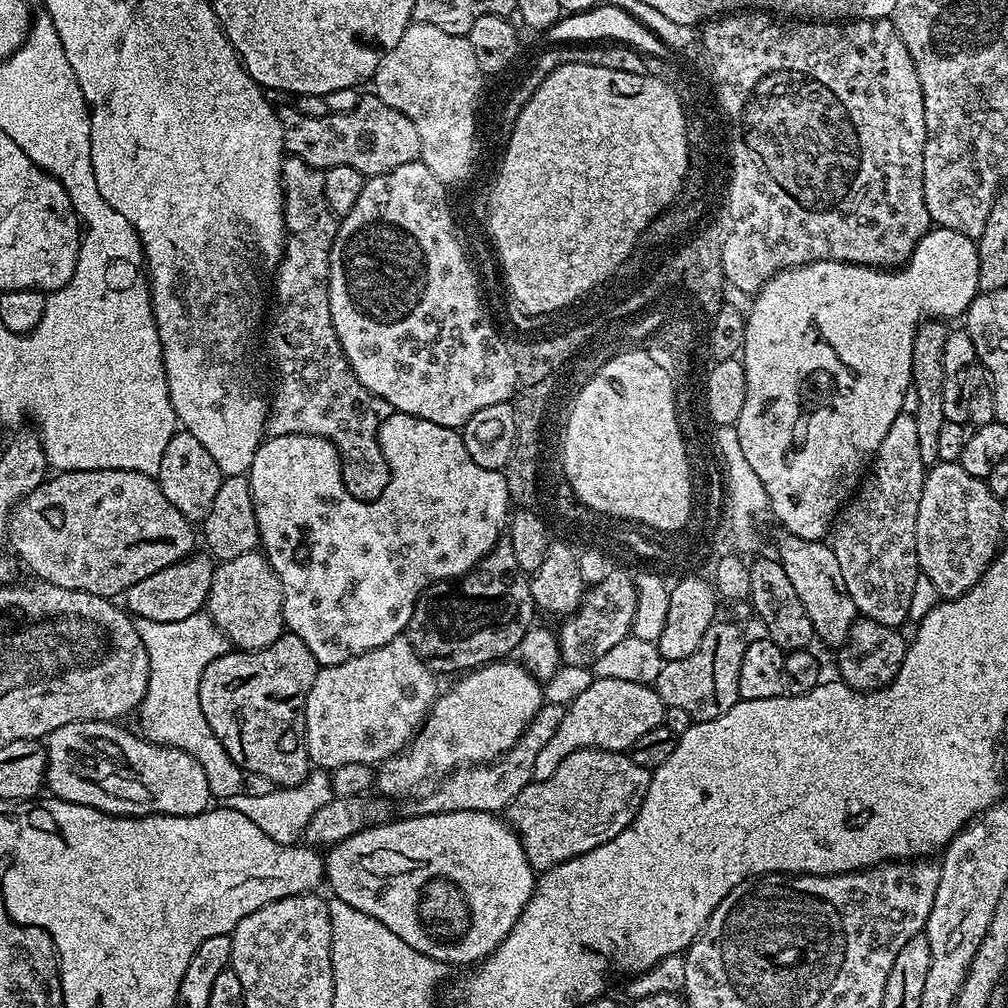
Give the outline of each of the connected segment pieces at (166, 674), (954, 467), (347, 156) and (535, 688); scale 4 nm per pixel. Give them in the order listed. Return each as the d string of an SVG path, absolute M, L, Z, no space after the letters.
M203 611L178 622L137 619L136 629L150 658L148 689L138 712L139 731L157 744L171 745L180 740L192 740L196 735L211 741L212 731L200 712L200 679L214 658L229 651L230 644L224 633L212 623L211 616Z
M937 462L925 471L922 498L918 498L918 526L916 527L916 557L920 574L930 578L937 597L957 600L984 576L984 572L1001 547L1000 531L1004 528L1004 508L1001 497L990 490L987 479L966 474L959 462Z
M375 94L362 97L349 112L303 116L300 112L285 111L282 119L285 149L315 168L354 166L354 170L367 178L420 159L418 126L414 126L406 114L394 110L394 106L386 106Z
M497 662L486 664L463 677L449 692L441 691L432 704L428 716L413 740L389 760L379 765L374 776L374 788L381 797L404 796L415 790L419 784L435 781L447 776L455 768L463 768L469 764L489 764L499 756L509 752L518 742L518 738L528 728L529 722L538 714L542 697L540 697L541 681L535 678L520 662Z

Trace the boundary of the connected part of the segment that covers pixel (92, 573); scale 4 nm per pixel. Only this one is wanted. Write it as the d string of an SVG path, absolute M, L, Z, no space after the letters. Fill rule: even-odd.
M78 470L77 472L56 472L51 478L45 479L44 483L39 484L30 494L26 494L26 498L19 500L11 514L8 515L6 539L12 543L12 548L16 551L15 559L17 561L20 559L36 575L33 577L37 581L95 596L120 598L127 593L130 586L134 586L134 582L142 582L142 578L150 578L150 574L158 574L158 570L166 570L166 566L174 566L174 562L185 560L186 557L193 555L195 548L192 547L195 546L196 540L198 544L198 536L197 533L196 536L192 533L192 528L194 528L193 521L186 519L178 510L178 506L173 506L170 498L162 494L157 477L147 476L134 470Z

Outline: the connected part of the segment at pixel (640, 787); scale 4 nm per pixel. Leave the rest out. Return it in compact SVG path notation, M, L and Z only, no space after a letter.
M583 748L570 754L570 758L566 758L566 762L562 762L562 766L558 766L550 778L533 779L531 784L527 784L522 794L518 794L518 798L514 798L508 805L506 820L512 831L519 836L532 869L537 873L549 872L570 858L578 858L618 838L618 834L630 827L632 819L639 814L651 781L652 772L638 766L631 755L607 752L601 748Z

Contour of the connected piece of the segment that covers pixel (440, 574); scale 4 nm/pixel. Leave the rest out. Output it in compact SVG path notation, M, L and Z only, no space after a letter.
M393 411L392 416L386 418L386 422L382 422L379 437L380 444L384 448L384 457L392 471L392 477L384 493L377 500L371 500L369 504L354 498L346 490L340 469L340 455L326 438L306 434L269 435L256 452L250 469L252 501L260 531L259 547L268 557L272 569L276 571L284 587L284 623L287 631L302 638L302 642L310 646L310 654L314 654L317 665L326 668L338 666L351 656L361 656L378 646L386 646L386 642L401 635L412 620L420 595L427 592L431 584L455 581L464 573L469 572L471 568L475 568L476 563L495 544L501 543L500 531L503 528L505 531L510 520L510 501L505 473L494 468L478 466L478 462L470 458L470 450L466 450L464 437L457 429L438 426L438 422L430 422L426 418L418 418L405 412Z

